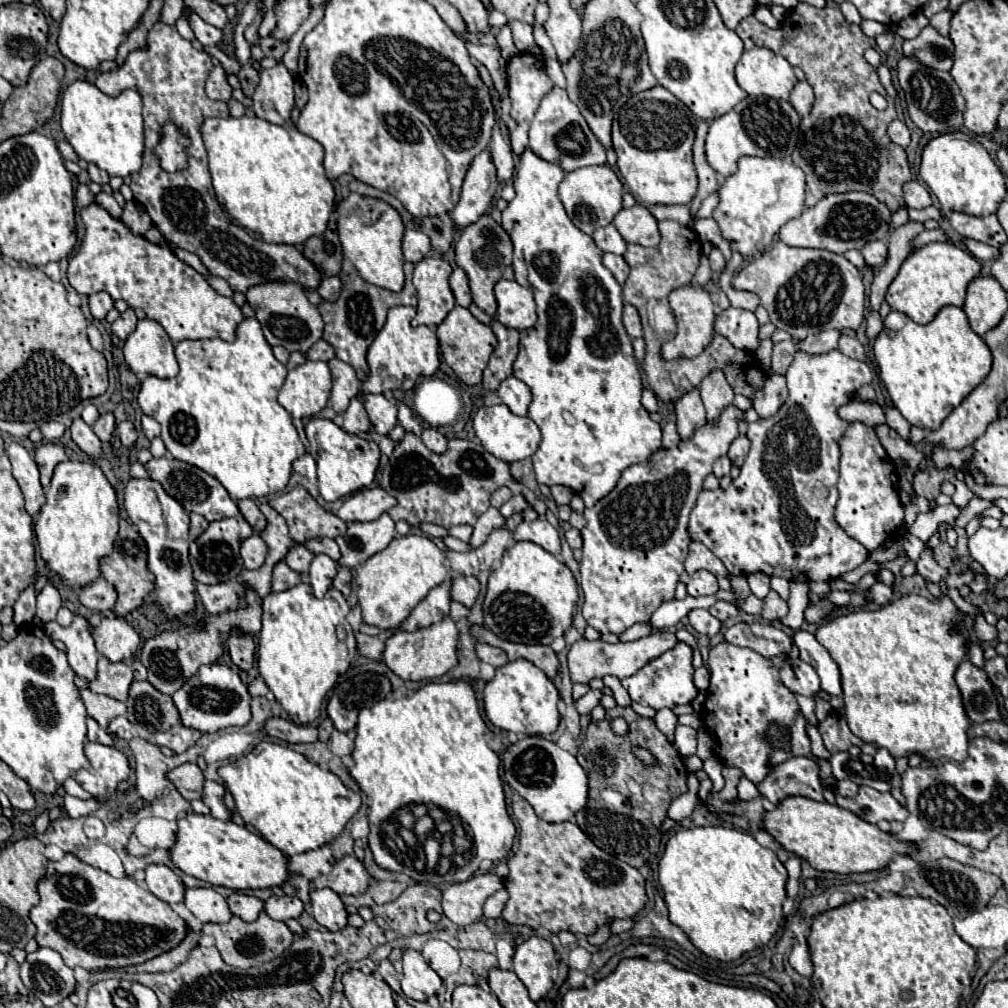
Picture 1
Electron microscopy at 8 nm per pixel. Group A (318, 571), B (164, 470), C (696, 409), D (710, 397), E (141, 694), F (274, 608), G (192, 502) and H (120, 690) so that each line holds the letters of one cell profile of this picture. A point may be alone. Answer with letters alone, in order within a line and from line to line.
A
B G
C
D
E
F
H

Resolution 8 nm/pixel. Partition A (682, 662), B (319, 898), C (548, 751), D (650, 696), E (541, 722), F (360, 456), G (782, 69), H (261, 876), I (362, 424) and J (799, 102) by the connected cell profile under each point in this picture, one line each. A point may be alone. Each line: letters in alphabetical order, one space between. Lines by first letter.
A D
B
C
E
F
G
H
I
J

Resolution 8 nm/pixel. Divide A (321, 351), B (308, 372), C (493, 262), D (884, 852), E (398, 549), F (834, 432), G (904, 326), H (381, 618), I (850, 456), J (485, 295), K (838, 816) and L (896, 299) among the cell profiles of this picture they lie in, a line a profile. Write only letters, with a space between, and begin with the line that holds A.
A
B
C J
D K
E H
F
G
I
L

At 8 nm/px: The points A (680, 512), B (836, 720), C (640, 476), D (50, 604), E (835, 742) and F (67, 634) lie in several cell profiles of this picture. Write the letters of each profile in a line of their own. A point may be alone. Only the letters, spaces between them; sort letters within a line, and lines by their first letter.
A C
B E
D
F

